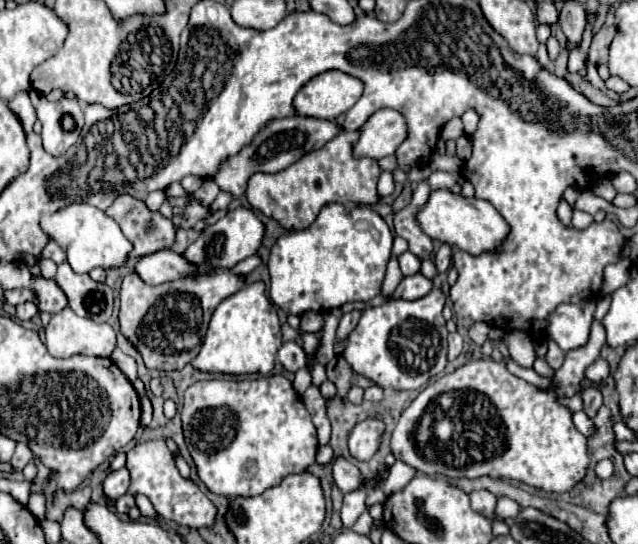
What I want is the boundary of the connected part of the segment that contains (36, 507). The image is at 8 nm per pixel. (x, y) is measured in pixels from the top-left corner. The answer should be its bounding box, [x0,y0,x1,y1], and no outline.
[27,491,47,521]

